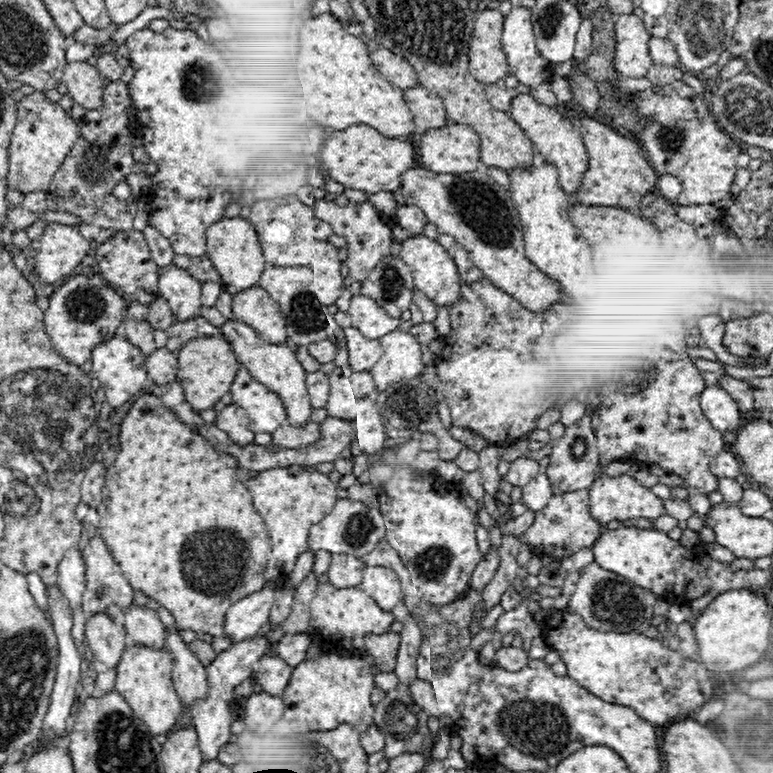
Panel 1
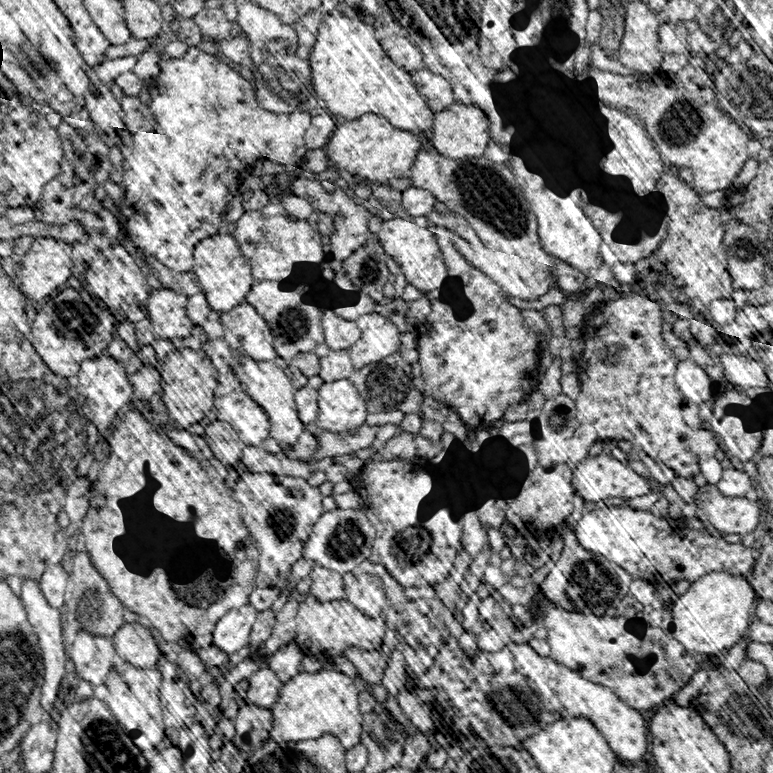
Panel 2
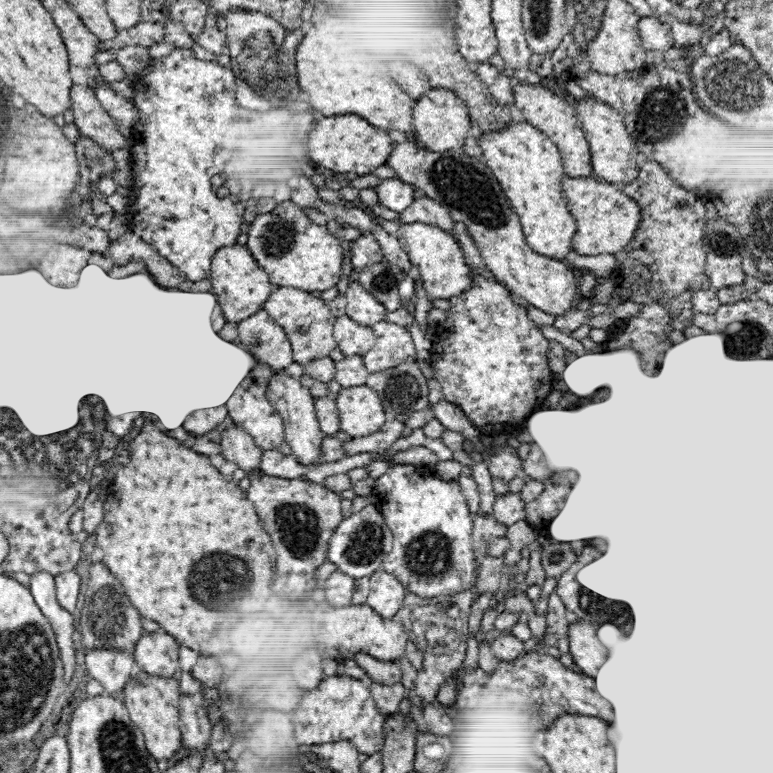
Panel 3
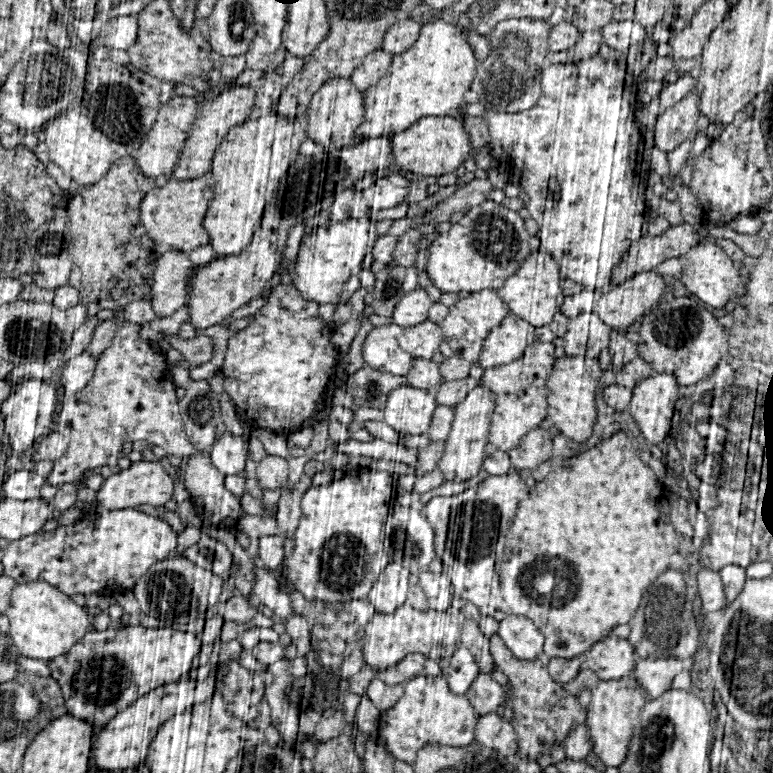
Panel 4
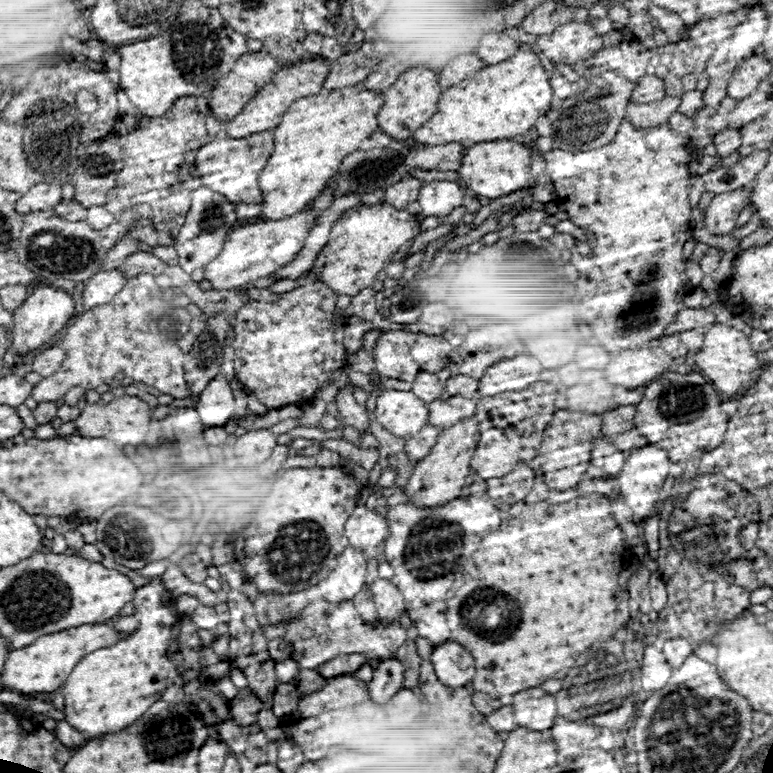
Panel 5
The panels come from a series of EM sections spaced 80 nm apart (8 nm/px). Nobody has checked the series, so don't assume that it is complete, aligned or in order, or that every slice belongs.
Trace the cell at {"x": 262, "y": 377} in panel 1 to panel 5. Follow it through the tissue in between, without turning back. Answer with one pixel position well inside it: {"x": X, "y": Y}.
{"x": 440, "y": 478}

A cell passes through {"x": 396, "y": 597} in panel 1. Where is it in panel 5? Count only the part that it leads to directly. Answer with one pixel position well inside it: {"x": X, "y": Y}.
{"x": 346, "y": 580}

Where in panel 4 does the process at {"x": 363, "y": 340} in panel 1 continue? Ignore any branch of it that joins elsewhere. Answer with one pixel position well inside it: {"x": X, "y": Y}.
{"x": 424, "y": 340}

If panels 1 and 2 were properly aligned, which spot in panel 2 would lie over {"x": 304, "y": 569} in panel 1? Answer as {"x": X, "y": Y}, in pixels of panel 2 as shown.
{"x": 290, "y": 581}

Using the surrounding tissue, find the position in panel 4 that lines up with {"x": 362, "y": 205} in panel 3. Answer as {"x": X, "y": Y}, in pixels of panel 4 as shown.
{"x": 410, "y": 205}

